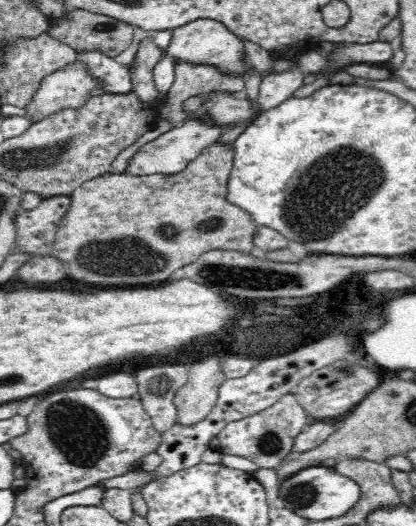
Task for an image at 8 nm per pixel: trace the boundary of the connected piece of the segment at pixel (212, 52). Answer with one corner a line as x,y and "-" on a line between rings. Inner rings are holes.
202,18
196,22
190,22
188,26
173,30
170,44
166,53
176,63
192,64
193,66
214,66
218,68
223,76
246,78
252,76
256,69
248,61
248,54
245,53
243,42
238,39
230,30
220,22

